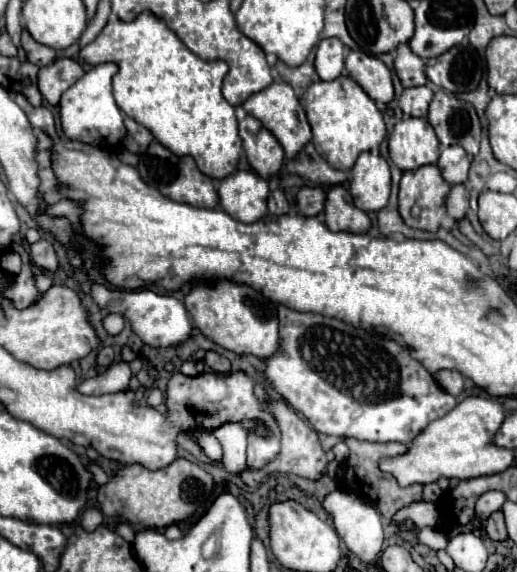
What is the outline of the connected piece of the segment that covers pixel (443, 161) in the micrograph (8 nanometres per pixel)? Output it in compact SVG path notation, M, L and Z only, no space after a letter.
M446 146L440 154L440 160L436 162L442 178L448 184L462 184L468 178L468 168L470 168L470 158L464 152L462 146Z

